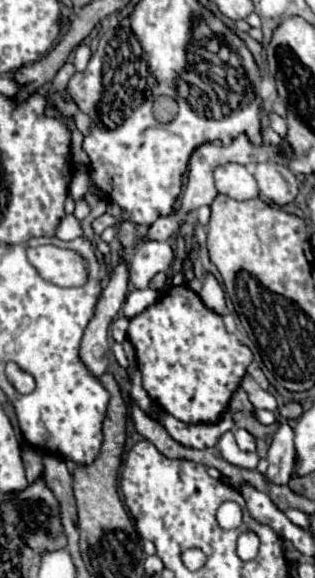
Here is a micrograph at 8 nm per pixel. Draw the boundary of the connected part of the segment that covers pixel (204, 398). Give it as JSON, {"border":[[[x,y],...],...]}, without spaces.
{"border":[[[186,286],[170,288],[142,314],[136,314],[134,318],[130,318],[126,336],[136,350],[136,364],[142,372],[144,390],[168,414],[172,414],[174,418],[182,422],[190,422],[190,424],[216,422],[226,410],[230,396],[240,386],[240,380],[246,374],[248,364],[252,362],[250,348],[240,346],[236,336],[226,332],[222,318],[214,314],[212,310],[208,310],[204,302],[200,300],[200,296]]]}

